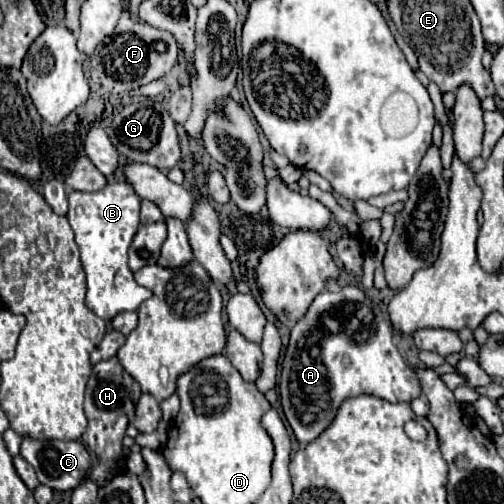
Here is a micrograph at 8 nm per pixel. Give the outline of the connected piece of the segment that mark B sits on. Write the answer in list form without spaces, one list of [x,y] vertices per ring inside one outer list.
[[[125,181],[107,183],[101,191],[69,193],[67,219],[75,233],[75,243],[81,251],[81,263],[87,275],[85,305],[101,319],[109,321],[119,311],[135,311],[153,293],[133,279],[127,265],[127,249],[139,227],[139,197]]]

